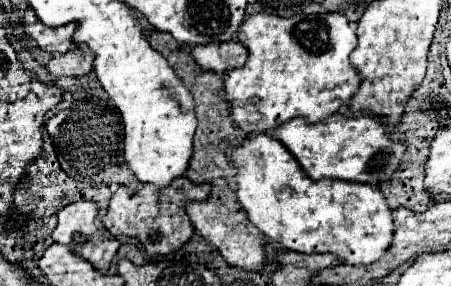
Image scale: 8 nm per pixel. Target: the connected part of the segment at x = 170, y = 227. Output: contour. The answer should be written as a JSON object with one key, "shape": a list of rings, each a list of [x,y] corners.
{"shape":[[[178,177],[178,179],[174,179],[172,181],[172,185],[168,185],[168,187],[154,187],[154,185],[142,185],[142,189],[136,193],[136,195],[132,195],[132,197],[120,197],[120,189],[118,189],[118,193],[110,199],[110,207],[108,207],[108,213],[104,215],[104,219],[102,219],[102,223],[104,223],[104,227],[110,231],[110,235],[130,235],[130,237],[136,237],[142,245],[144,245],[144,249],[146,249],[146,253],[148,255],[166,255],[166,253],[172,253],[172,251],[176,251],[176,249],[180,249],[190,237],[192,237],[192,233],[194,233],[194,227],[192,227],[192,223],[190,223],[190,219],[188,219],[188,215],[186,215],[186,211],[184,211],[184,203],[188,201],[188,199],[206,199],[206,195],[208,195],[208,191],[210,191],[210,183],[194,183],[194,181],[190,181],[190,179],[186,179],[186,177]]]}

